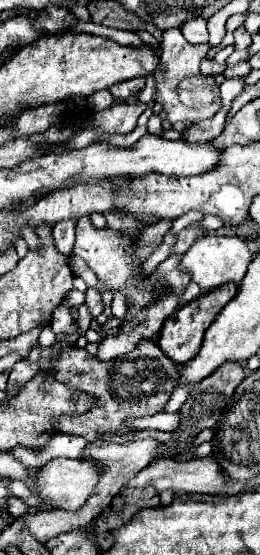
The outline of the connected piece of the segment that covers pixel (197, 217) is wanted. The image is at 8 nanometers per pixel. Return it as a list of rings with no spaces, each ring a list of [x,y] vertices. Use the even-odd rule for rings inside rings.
[[[199,211],[188,212],[187,214],[184,214],[183,216],[174,220],[173,225],[169,230],[169,233],[177,235],[181,230],[185,229],[190,224],[200,221],[203,218],[204,215],[201,214],[201,212]]]

